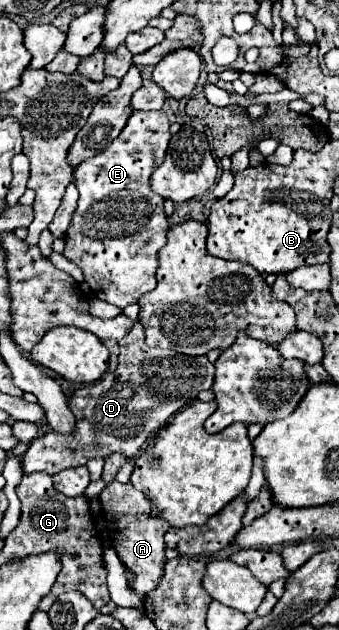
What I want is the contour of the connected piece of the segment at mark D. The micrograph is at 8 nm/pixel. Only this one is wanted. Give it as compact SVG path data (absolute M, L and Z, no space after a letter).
M135 321L135 327L119 339L119 365L115 371L107 371L99 381L77 389L69 401L77 419L77 429L71 435L47 433L37 437L25 453L19 455L23 473L43 471L55 475L69 467L85 465L91 457L107 457L111 453L123 453L133 459L153 435L173 417L179 409L197 399L197 393L211 389L213 363L205 357L179 355L167 349L151 349L145 343L143 325Z

